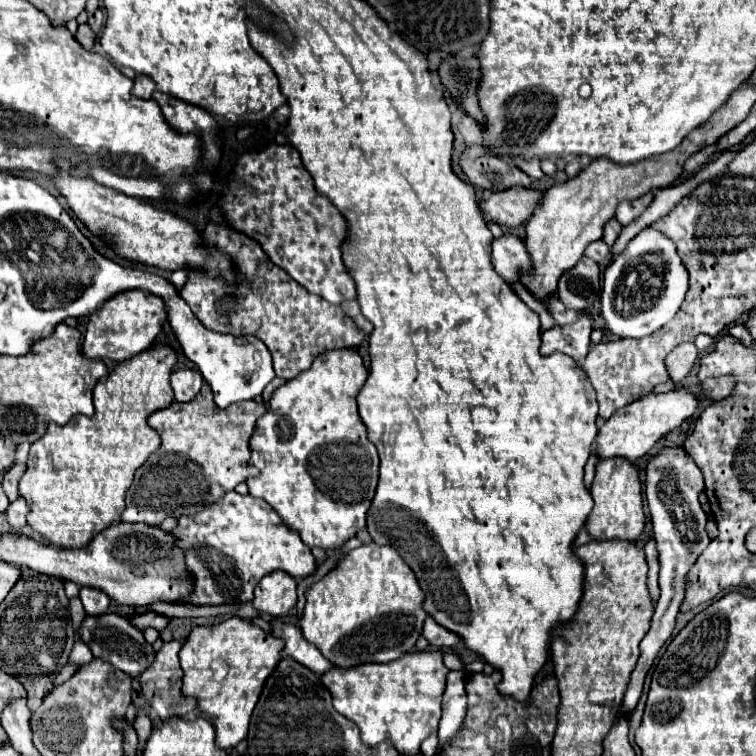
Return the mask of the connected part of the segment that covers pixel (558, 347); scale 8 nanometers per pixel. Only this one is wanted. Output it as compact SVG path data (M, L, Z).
M583 316L581 320L577 320L575 324L563 326L563 328L551 328L543 332L543 344L541 344L541 354L549 356L553 352L563 352L567 356L571 356L575 362L579 362L589 346L589 334L591 334L591 320L587 316Z

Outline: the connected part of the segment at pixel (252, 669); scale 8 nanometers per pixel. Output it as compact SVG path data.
M229 618L215 626L197 626L191 630L187 642L183 644L183 648L179 652L181 668L185 672L183 694L195 696L199 702L203 702L203 712L211 718L211 722L215 726L219 748L237 746L247 736L251 712L259 700L265 680L273 674L277 660L281 660L283 648L285 648L285 642L281 638L275 638L271 632L265 632L259 626L255 626L253 622L241 620L241 618Z

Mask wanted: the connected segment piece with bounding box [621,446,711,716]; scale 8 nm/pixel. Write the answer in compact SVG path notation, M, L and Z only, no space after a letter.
M661 448L661 452L649 460L647 466L647 502L651 510L651 522L653 522L653 536L657 542L659 550L659 588L661 596L655 604L655 614L649 632L641 640L641 656L637 660L635 670L631 672L629 688L623 696L621 704L621 714L629 716L641 696L645 676L661 650L661 646L669 640L673 626L675 626L675 616L679 612L679 606L685 598L685 584L687 584L687 572L699 558L699 554L707 548L711 538L705 532L707 516L699 504L699 494L703 492L703 472L697 468L693 458L683 450L683 448Z

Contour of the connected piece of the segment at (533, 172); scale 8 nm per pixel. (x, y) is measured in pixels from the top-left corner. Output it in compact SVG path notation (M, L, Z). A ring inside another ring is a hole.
M513 158L513 162L515 162L515 166L519 166L525 174L529 174L533 180L541 180L545 174L541 172L541 168L539 168L539 160L517 160L517 158Z

